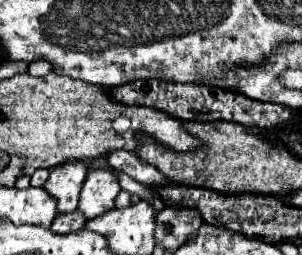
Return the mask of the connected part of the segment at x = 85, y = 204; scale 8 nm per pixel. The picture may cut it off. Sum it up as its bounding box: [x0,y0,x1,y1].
[78,169,118,219]

